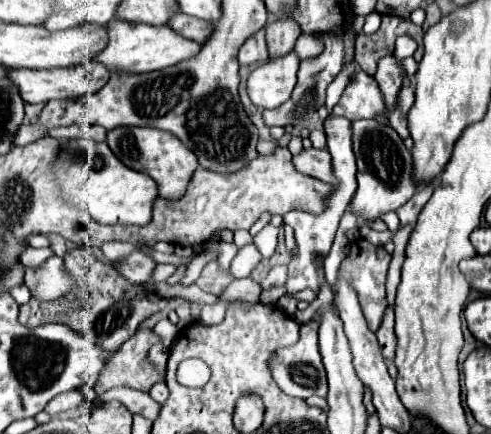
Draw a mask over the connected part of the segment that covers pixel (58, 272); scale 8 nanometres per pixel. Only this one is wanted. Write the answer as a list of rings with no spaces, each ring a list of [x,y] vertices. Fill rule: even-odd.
[[[51,256],[41,267],[27,269],[24,284],[31,291],[33,299],[53,301],[67,295],[75,287],[75,279],[67,273],[63,258]]]

